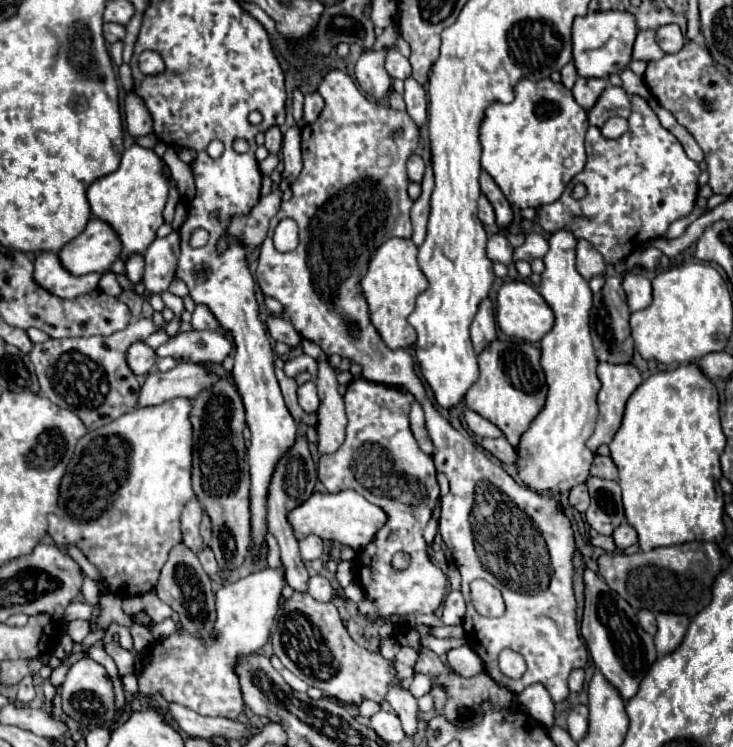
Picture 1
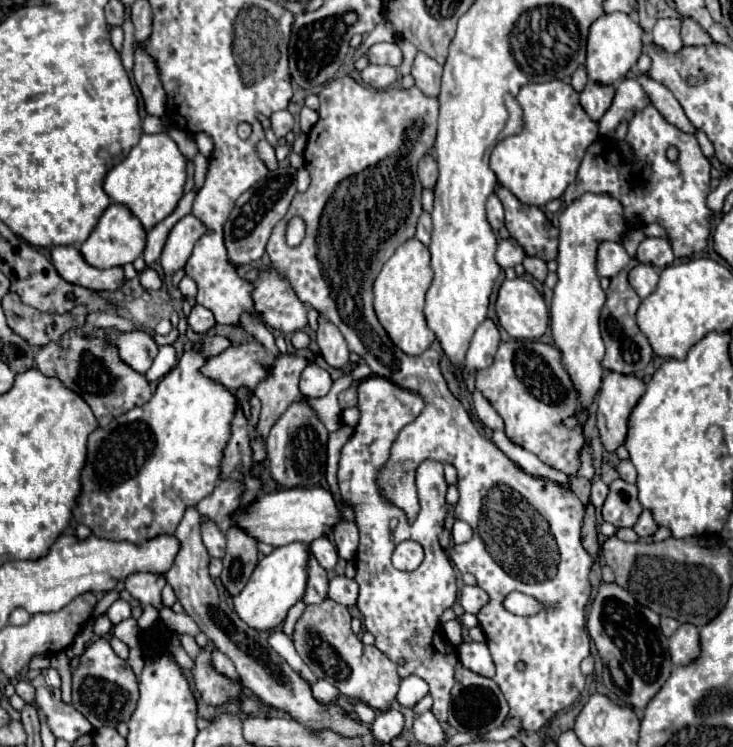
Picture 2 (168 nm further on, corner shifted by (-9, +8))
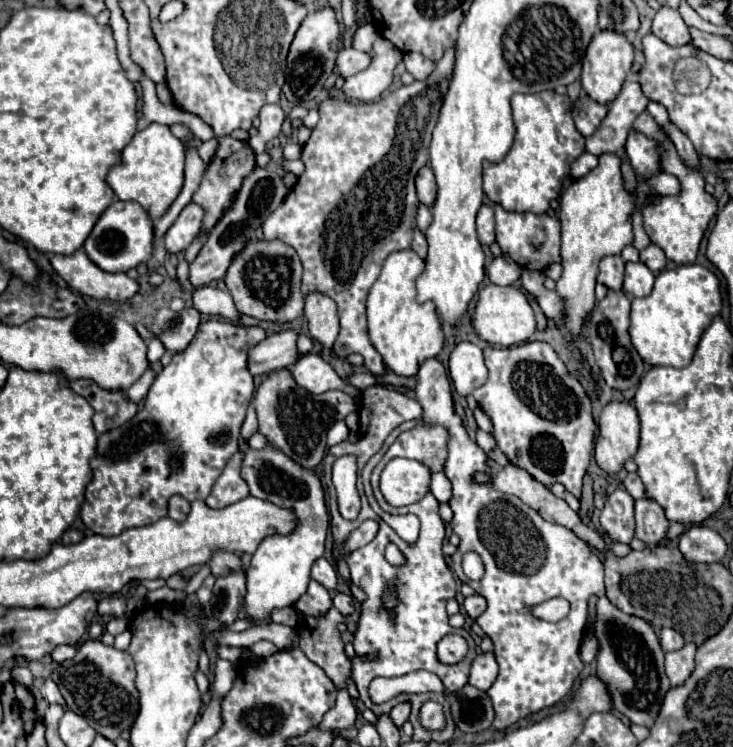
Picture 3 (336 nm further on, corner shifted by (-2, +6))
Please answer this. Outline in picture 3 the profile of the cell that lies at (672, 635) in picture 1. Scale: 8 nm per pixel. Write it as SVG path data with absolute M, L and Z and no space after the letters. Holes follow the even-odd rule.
M686 642L680 650L666 652L666 676L672 684L682 684L694 670L694 652L696 646Z

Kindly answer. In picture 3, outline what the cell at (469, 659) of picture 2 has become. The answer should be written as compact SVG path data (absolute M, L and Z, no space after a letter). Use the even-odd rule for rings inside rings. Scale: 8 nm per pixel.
M482 652L478 654L472 664L470 664L470 678L468 682L480 690L488 690L492 682L498 676L498 664L492 652Z

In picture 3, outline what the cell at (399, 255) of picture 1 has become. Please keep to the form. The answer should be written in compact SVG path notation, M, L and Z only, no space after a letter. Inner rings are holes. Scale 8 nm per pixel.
M412 250L392 252L370 288L366 312L368 312L368 334L374 348L382 354L384 364L398 376L414 376L426 358L438 356L444 344L442 326L432 302L416 302L416 278L424 270L424 260Z

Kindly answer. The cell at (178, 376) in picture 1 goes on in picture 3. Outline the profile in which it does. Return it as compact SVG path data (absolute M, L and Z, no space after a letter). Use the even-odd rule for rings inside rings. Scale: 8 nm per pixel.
M286 330L268 336L264 342L258 342L256 346L250 346L248 372L252 376L258 376L258 374L270 374L278 368L292 366L298 358L296 338L298 338L296 332Z

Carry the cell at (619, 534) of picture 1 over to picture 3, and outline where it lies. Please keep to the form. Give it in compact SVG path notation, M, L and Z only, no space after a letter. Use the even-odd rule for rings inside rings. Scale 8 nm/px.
M636 500L636 538L640 538L646 546L652 548L660 544L666 536L668 524L664 510L654 500Z

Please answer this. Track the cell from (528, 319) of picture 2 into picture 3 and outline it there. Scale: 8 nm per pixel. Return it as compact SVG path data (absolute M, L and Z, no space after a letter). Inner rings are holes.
M488 284L478 294L478 304L476 304L476 314L474 314L474 328L476 328L478 336L486 342L500 344L500 346L520 344L520 342L526 342L536 332L534 310L530 308L528 298L524 296L522 290L518 290L514 286Z

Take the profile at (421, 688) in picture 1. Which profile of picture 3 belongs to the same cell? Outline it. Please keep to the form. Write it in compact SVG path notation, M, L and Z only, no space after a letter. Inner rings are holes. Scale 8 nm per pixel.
M408 702L396 704L396 706L392 708L392 712L390 712L390 718L392 718L392 722L394 722L398 728L408 720L408 716L410 716L410 706L408 706Z

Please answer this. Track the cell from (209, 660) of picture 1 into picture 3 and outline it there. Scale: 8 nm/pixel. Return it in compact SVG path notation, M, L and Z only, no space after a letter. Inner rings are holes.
M240 446L246 456L242 462L242 478L250 486L250 494L256 498L270 500L278 506L294 508L298 514L300 526L288 536L268 536L262 540L258 550L252 556L250 568L246 570L246 596L244 610L250 620L266 622L270 614L278 608L294 606L296 600L306 592L310 582L310 568L314 560L324 554L324 542L328 532L328 512L324 504L322 482L316 472L300 468L280 450L264 446L262 450L252 450L250 446Z

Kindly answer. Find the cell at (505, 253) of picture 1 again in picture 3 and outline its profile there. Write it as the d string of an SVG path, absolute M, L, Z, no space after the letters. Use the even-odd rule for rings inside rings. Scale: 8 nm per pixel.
M496 256L492 260L492 264L488 266L488 278L490 282L498 284L498 286L508 286L508 284L514 284L518 278L520 278L520 272L522 268L512 262L512 258L508 256Z

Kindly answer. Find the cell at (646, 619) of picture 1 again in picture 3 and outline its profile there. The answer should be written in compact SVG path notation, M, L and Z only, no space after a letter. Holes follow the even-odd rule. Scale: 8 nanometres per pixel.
M662 628L660 630L660 644L662 644L664 652L670 652L670 650L682 648L684 638L676 630L672 630L672 628Z

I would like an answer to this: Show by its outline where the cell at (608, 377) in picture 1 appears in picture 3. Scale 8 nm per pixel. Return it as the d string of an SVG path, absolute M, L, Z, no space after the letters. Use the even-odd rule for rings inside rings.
M626 400L608 402L598 420L598 438L596 438L596 462L608 472L616 474L622 470L622 464L630 460L638 448L640 422L634 404Z

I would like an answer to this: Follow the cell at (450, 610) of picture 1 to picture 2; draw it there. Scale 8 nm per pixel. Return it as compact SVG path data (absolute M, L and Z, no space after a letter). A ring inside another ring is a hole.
M463 586L461 590L461 606L469 614L477 614L489 602L489 594L479 586Z

